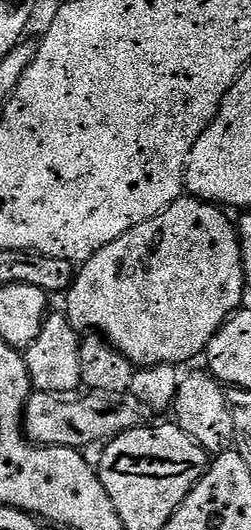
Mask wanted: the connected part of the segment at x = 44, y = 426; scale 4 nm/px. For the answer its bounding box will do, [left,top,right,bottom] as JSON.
[24,391,146,450]

